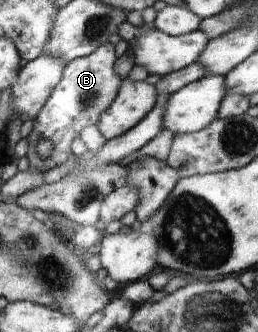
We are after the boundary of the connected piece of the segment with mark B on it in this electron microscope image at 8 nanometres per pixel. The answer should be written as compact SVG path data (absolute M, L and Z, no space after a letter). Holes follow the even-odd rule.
M106 43L93 54L72 60L65 66L64 77L61 83L50 94L41 113L34 120L34 128L27 137L28 153L26 158L29 168L36 168L39 172L48 171L62 162L66 162L72 154L70 144L88 126L96 125L101 115L112 105L112 100L121 89L121 79L117 72L117 58L120 53L116 46ZM40 140L52 142L52 152L48 158L42 158L36 151Z

